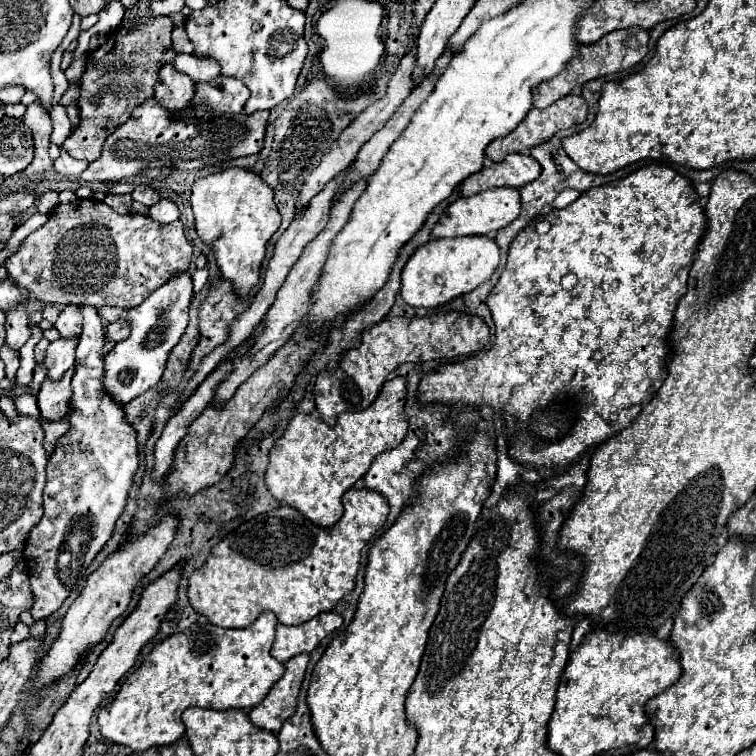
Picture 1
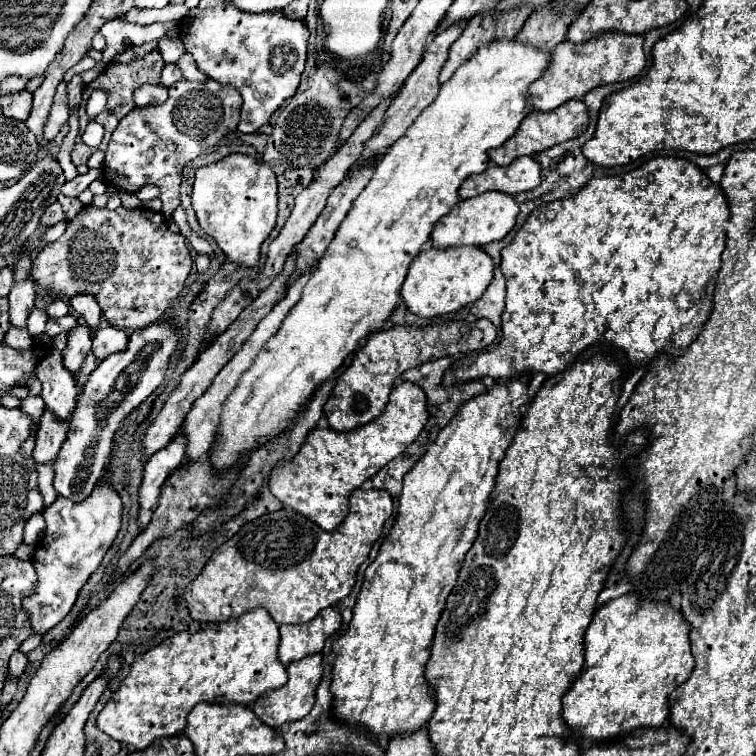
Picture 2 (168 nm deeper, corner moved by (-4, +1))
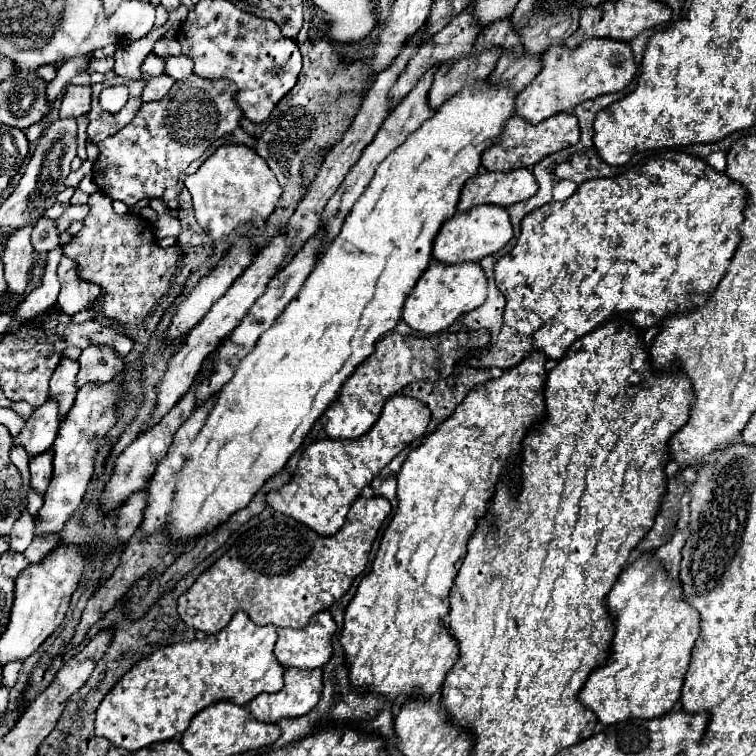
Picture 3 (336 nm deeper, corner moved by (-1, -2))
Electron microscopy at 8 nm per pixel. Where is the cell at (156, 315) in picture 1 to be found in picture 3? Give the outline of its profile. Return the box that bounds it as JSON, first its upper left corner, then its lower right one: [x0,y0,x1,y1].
[35,378,123,536]

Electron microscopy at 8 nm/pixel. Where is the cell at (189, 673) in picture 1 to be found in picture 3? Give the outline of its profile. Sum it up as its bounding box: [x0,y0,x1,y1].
[95,612,283,752]

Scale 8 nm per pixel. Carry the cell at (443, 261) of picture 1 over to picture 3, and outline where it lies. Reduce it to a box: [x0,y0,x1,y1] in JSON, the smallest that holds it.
[403,260,487,334]

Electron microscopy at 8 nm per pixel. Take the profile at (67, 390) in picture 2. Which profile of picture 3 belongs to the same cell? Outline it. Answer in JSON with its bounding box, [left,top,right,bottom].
[13,398,61,458]

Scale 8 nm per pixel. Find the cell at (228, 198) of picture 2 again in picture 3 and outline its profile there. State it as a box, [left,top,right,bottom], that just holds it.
[185,144,281,240]

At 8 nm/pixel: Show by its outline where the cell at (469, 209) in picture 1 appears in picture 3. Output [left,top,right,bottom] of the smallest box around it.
[433,204,513,266]

